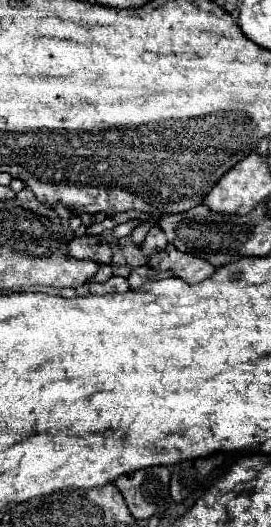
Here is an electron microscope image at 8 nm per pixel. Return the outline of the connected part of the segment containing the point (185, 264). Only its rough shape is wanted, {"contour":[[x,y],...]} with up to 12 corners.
{"contour":[[173,245],[153,253],[147,267],[171,271],[185,283],[201,283],[215,273],[205,259]]}

